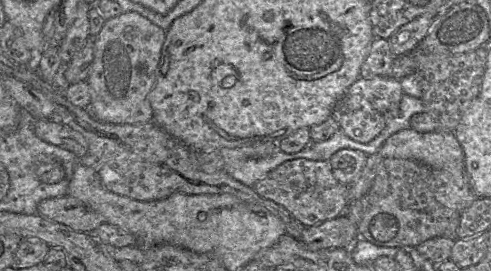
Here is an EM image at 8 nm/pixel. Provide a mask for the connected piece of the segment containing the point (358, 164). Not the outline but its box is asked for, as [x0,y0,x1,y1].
[329,149,368,185]

